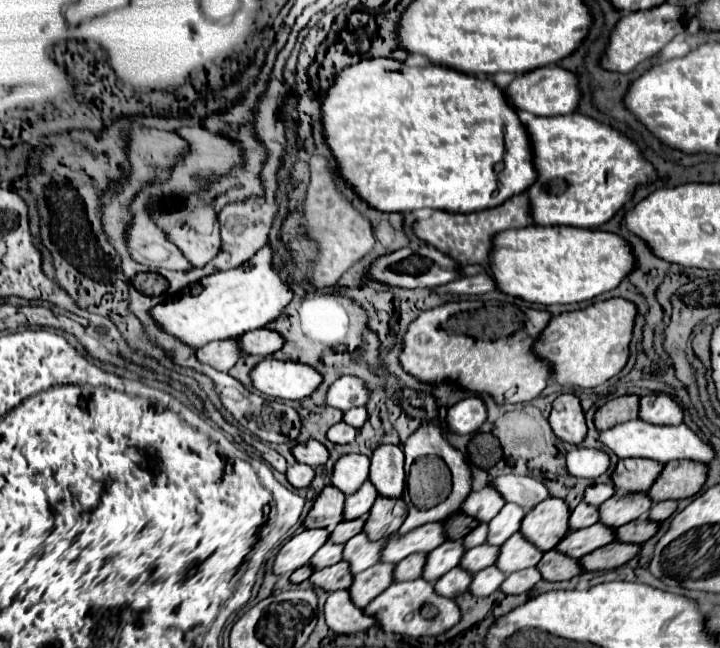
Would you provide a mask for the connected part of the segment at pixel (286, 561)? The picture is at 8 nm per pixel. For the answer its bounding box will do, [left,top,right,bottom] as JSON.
[273,530,329,574]

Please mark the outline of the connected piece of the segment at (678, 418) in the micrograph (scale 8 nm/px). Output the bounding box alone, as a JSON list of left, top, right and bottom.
[639,394,683,426]

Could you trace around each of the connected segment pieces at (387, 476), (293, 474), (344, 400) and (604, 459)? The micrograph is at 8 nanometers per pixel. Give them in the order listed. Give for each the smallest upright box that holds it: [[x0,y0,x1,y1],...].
[[369,446,405,498],[285,464,315,488],[325,376,369,412],[567,448,609,478]]

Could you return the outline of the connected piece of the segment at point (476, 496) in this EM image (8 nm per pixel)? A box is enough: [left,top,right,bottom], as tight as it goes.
[461,486,503,522]

